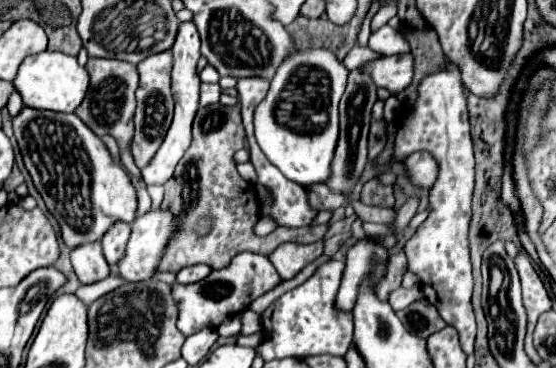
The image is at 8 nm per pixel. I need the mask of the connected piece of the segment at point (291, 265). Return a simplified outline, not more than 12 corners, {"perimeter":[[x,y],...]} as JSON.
{"perimeter":[[281,243],[269,261],[293,279],[323,253],[317,243]]}

